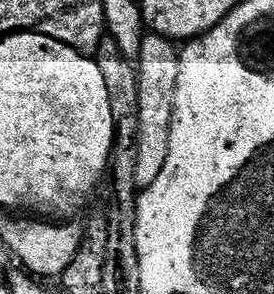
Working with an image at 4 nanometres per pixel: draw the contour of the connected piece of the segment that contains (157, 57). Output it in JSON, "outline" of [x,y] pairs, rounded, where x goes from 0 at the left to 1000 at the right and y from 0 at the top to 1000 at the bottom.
{"outline":[[[536,112],[500,190],[496,235],[507,279],[507,558],[496,599],[522,636],[551,633],[599,585],[599,544],[613,544],[613,503],[628,476],[635,357],[642,354],[642,272],[657,272],[657,170],[624,133],[584,116]]]}

